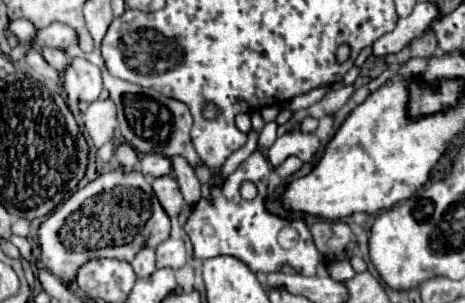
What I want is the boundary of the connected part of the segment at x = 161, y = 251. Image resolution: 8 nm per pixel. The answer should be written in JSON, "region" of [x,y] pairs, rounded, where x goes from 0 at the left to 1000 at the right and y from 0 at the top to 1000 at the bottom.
{"region":[[[359,789],[351,795],[338,822],[338,881],[368,881],[368,888],[385,888],[402,868],[402,828],[398,828],[398,802],[394,789]]]}

